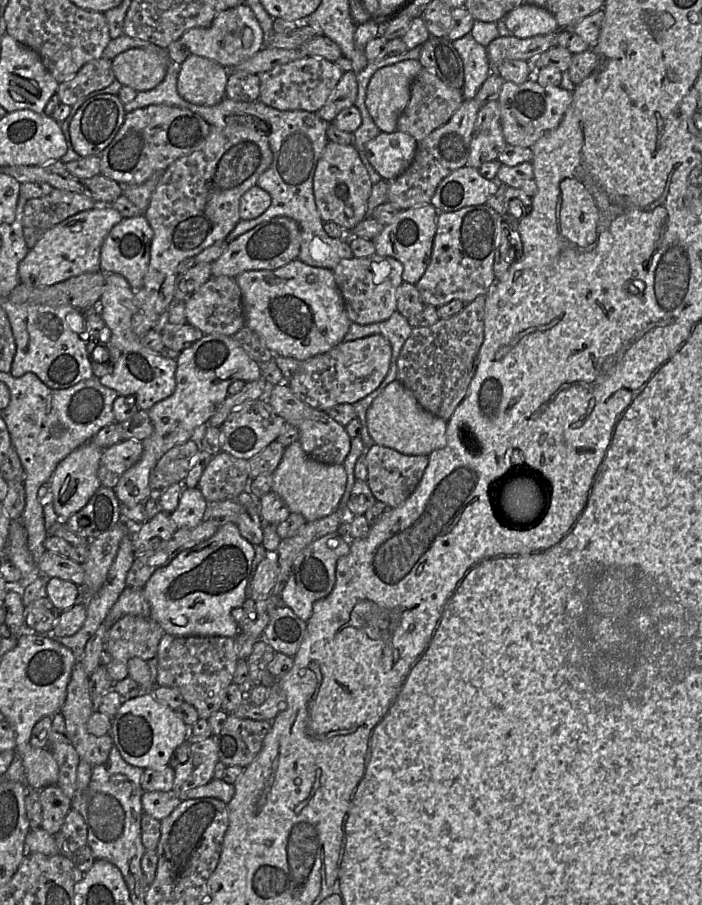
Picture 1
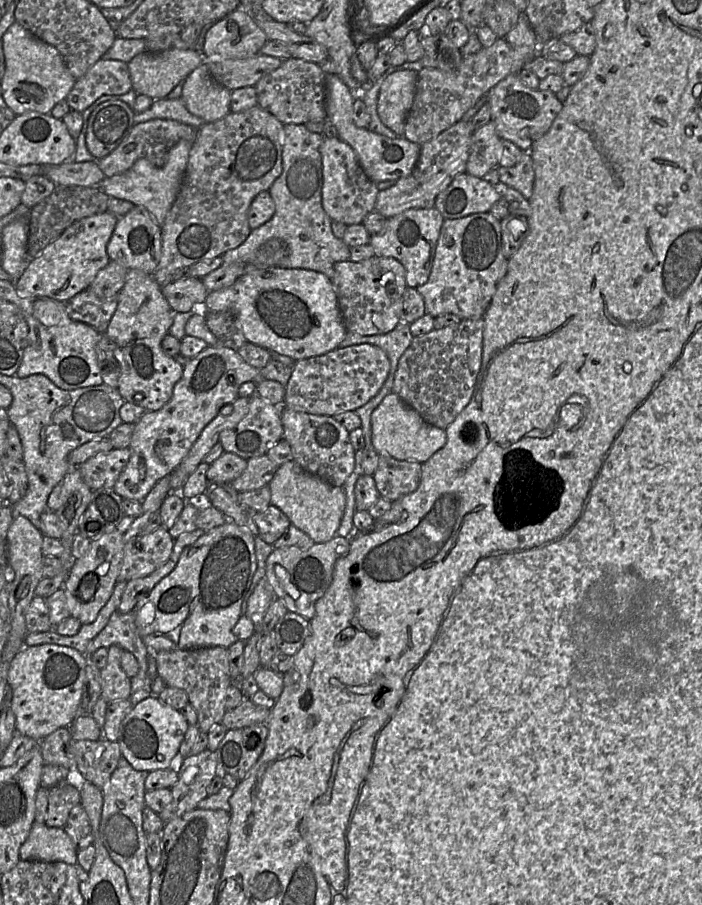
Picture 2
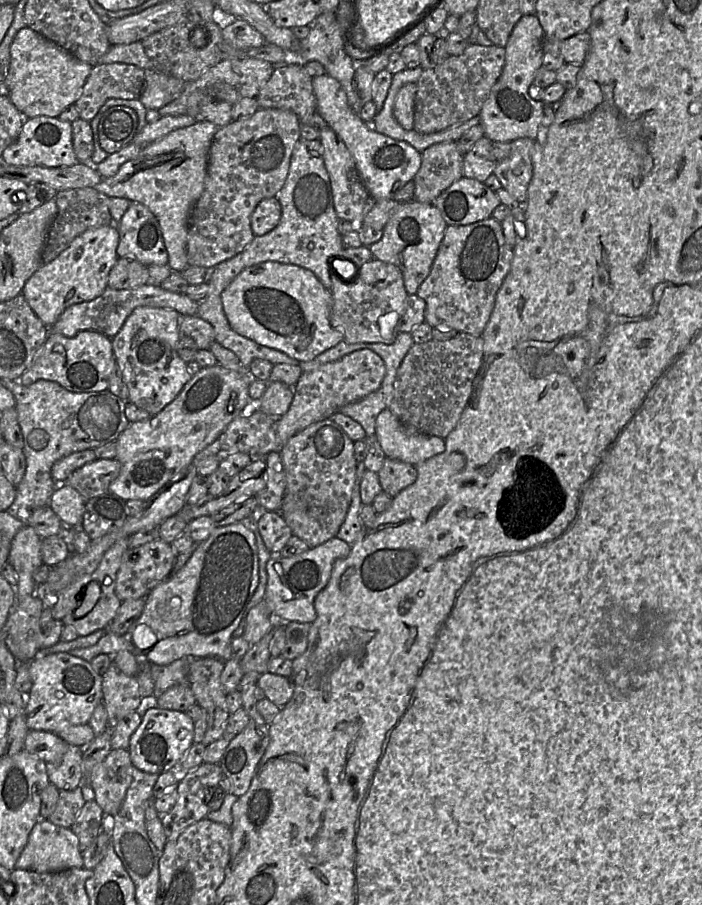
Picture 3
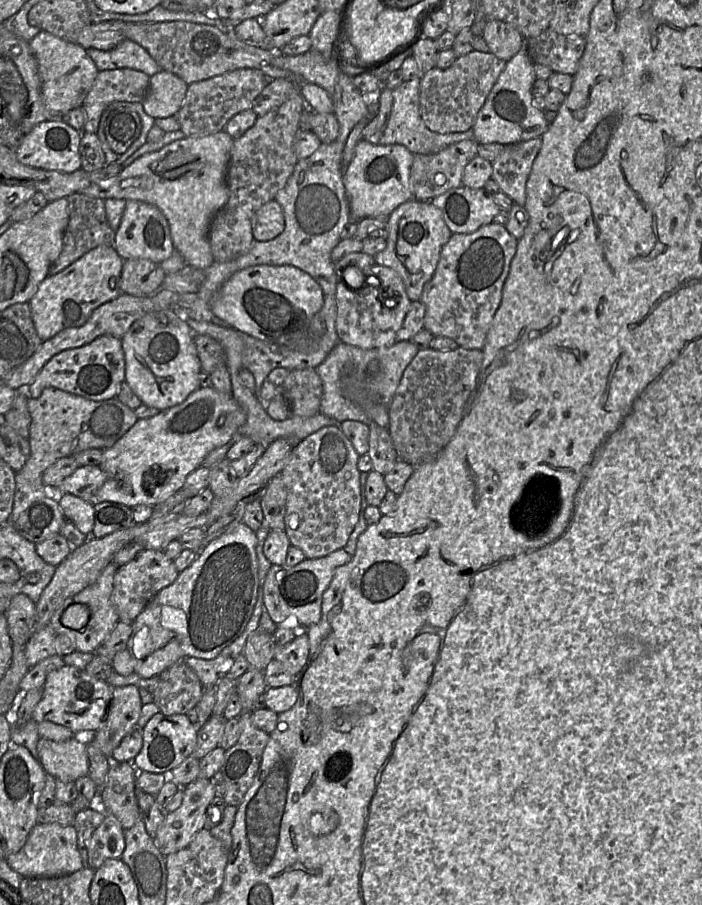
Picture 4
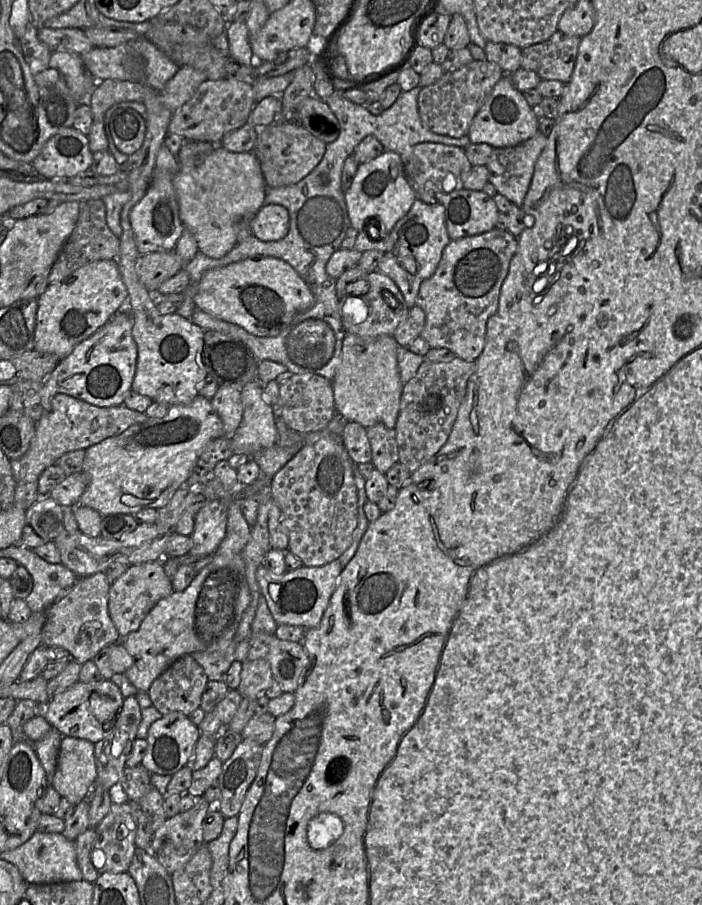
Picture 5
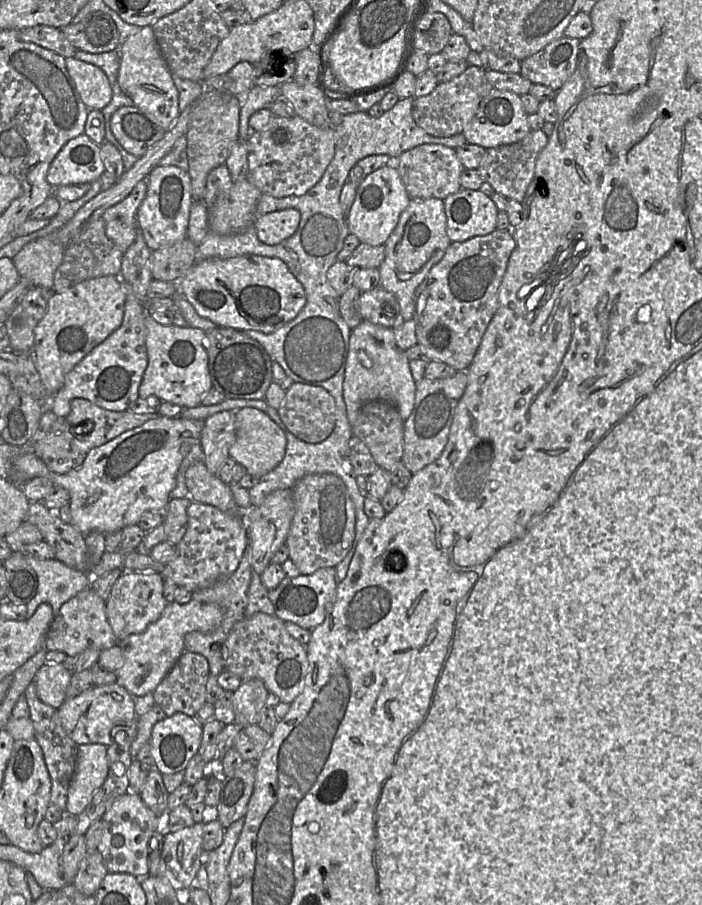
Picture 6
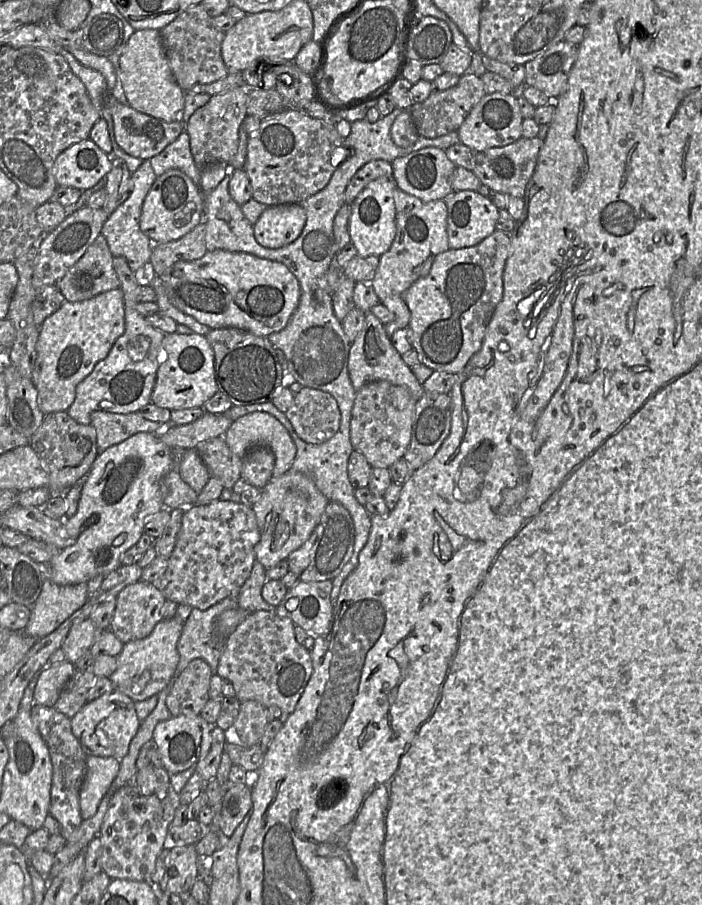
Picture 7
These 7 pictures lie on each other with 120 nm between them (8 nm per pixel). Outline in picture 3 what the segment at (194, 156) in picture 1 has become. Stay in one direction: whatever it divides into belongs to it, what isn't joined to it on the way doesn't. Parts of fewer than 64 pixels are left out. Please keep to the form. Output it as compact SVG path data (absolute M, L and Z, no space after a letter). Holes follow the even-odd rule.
M259 108L252 116L231 121L217 130L208 153L204 189L188 219L186 253L189 266L215 267L251 243L254 238L251 215L263 199L275 197L285 184L293 150L301 139L300 128L300 120L292 111Z

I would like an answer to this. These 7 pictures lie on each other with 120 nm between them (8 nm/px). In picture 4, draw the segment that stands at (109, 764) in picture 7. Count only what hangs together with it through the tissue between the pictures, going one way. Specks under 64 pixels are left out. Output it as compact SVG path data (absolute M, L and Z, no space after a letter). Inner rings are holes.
M83 735L58 742L40 738L37 744L39 761L46 773L55 779L76 782L77 779L89 775L89 759L87 745Z

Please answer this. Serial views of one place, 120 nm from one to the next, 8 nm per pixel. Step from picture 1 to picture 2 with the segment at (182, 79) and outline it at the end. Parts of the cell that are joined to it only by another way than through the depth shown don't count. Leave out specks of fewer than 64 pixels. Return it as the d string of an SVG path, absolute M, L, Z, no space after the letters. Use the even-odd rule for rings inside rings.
M207 63L195 68L182 82L181 100L193 115L206 123L230 113L231 91L211 76Z

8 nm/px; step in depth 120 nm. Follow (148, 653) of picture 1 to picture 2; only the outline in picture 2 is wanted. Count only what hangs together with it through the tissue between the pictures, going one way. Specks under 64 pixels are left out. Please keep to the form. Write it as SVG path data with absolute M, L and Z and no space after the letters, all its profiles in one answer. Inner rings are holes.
M111 645L107 650L107 664L100 670L101 697L107 703L129 700L132 695L131 678L121 667L121 656L124 650L118 645Z

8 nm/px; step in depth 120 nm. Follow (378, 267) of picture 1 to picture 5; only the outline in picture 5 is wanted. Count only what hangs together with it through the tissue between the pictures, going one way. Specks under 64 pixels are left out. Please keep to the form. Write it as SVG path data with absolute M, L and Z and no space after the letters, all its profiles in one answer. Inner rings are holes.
M380 271L367 273L366 280L354 283L359 283L356 289L354 287L354 291L339 299L339 313L346 333L353 333L363 338L394 336L395 330L405 321L409 313L409 308L397 284Z

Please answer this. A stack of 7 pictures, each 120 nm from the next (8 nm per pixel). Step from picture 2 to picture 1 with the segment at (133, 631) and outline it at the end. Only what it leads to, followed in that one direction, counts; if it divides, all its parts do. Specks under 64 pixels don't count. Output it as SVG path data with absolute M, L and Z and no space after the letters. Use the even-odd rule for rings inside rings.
M125 587L105 618L107 628L110 629L114 623L126 615L150 617L150 606L143 589Z

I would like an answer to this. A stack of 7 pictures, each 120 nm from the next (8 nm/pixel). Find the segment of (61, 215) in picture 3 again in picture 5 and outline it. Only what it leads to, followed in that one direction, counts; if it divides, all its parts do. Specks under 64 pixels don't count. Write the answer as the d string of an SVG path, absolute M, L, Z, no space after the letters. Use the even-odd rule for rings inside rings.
M101 199L81 201L75 227L51 268L48 283L62 281L75 270L91 262L117 261L119 251L120 239L113 234L106 223L106 209L103 201Z

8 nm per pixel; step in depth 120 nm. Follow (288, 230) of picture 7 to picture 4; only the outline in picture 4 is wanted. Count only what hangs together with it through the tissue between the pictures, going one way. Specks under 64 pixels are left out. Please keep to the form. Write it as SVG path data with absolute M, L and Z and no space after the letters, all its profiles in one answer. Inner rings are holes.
M272 200L265 203L256 213L253 237L256 241L269 241L285 229L285 217L281 205Z

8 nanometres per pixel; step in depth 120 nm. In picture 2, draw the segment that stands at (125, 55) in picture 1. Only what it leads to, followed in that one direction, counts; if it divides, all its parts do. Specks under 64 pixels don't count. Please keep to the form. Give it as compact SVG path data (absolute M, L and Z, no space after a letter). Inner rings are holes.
M171 48L158 53L145 51L128 62L132 90L153 100L166 98L177 85L205 61L203 54L196 49Z

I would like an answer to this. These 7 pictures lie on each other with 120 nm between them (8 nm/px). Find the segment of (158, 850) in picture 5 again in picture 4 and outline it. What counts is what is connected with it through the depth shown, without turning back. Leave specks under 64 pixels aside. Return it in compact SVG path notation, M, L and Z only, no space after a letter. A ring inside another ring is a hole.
M198 777L182 788L183 801L173 812L167 813L154 838L164 856L187 847L206 822L206 809L215 795L209 779Z

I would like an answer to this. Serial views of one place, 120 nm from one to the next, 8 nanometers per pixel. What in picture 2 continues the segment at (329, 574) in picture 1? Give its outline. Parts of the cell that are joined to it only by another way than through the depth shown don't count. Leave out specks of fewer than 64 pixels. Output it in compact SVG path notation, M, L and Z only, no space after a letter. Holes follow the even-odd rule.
M340 535L327 542L313 543L308 548L297 546L274 548L266 561L265 577L272 586L275 596L283 600L288 611L311 620L315 615L315 603L332 583L336 561L346 556L350 548L350 537Z

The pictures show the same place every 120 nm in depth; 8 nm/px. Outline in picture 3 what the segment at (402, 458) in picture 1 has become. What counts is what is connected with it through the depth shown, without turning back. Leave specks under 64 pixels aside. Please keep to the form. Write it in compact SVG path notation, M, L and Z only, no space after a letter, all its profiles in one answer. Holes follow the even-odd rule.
M386 457L377 473L383 491L394 498L412 485L418 476L416 466Z

